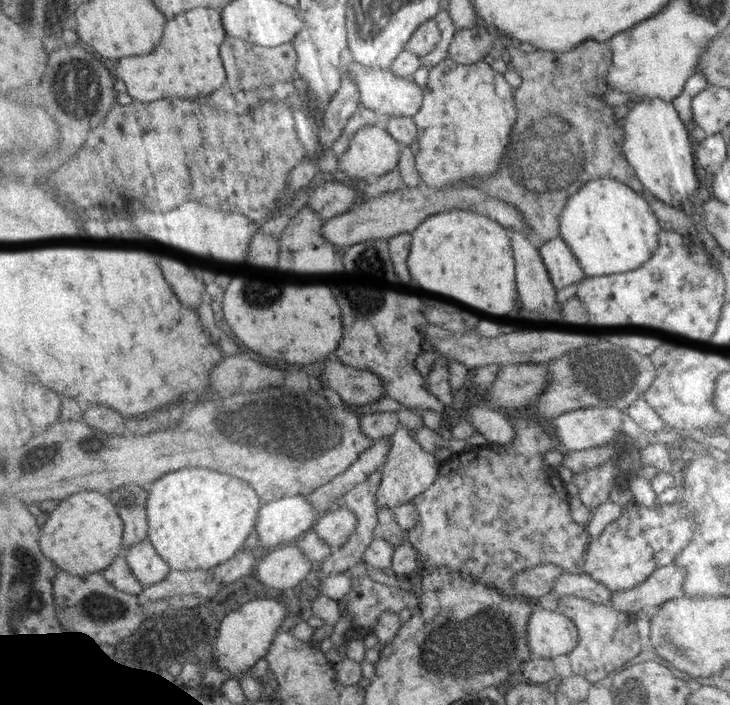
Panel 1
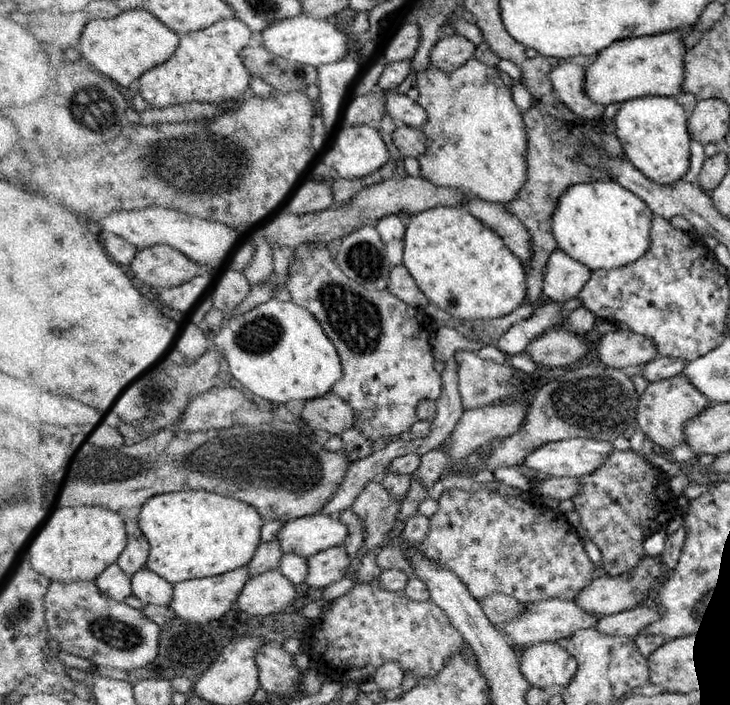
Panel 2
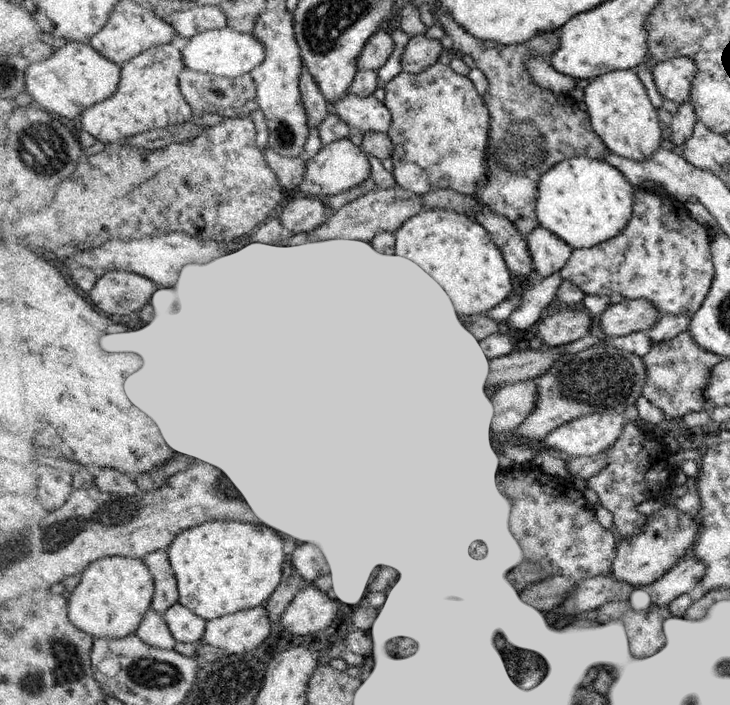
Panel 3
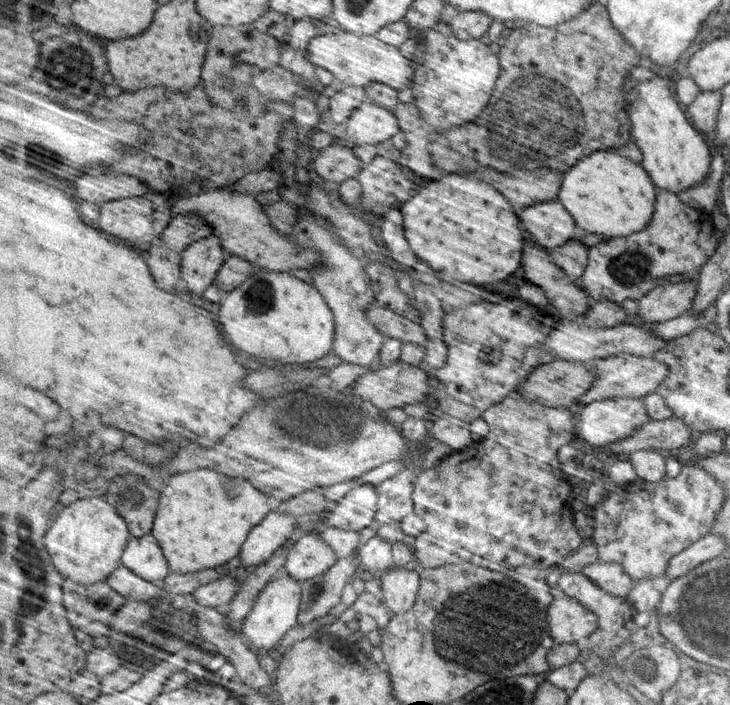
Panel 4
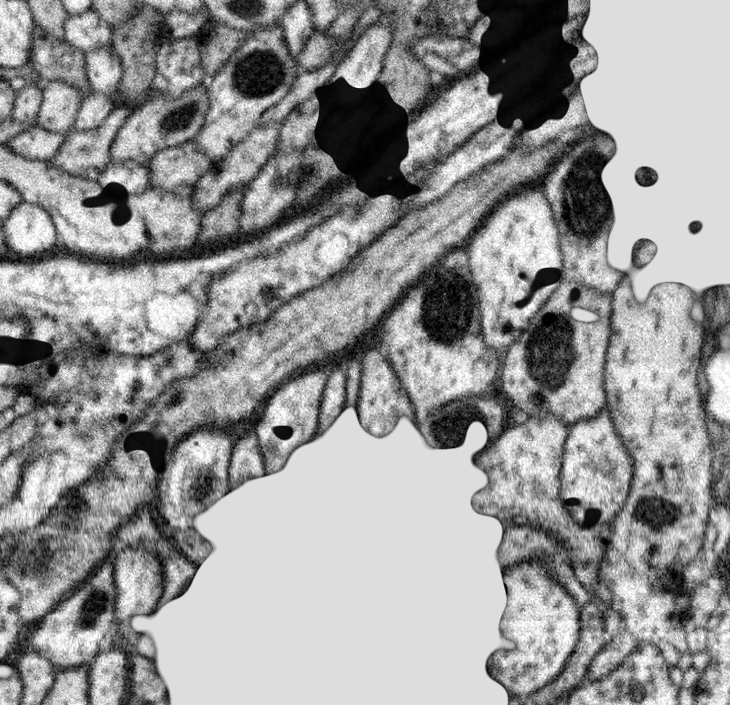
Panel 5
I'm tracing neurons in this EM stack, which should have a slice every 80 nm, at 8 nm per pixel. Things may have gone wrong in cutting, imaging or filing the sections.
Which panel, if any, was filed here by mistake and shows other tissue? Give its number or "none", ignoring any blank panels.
5

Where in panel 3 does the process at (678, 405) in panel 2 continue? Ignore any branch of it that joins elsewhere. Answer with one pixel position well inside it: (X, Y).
(679, 372)

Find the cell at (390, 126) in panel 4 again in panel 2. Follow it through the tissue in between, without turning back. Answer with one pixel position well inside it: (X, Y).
(354, 152)

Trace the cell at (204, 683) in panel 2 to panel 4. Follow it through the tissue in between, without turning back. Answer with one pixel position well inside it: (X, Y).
(276, 611)

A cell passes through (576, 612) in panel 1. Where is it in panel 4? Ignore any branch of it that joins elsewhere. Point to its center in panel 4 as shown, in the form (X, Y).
(616, 617)

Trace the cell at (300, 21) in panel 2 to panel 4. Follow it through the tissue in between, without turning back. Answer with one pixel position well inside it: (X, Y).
(236, 2)

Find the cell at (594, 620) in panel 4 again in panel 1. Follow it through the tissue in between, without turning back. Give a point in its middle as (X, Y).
(551, 634)

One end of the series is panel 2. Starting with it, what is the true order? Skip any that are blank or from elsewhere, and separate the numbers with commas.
2, 3, 1, 4

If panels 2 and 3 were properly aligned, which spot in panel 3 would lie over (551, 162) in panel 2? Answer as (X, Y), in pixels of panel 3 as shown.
(522, 148)

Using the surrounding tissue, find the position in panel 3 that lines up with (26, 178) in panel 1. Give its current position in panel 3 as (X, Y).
(7, 238)

